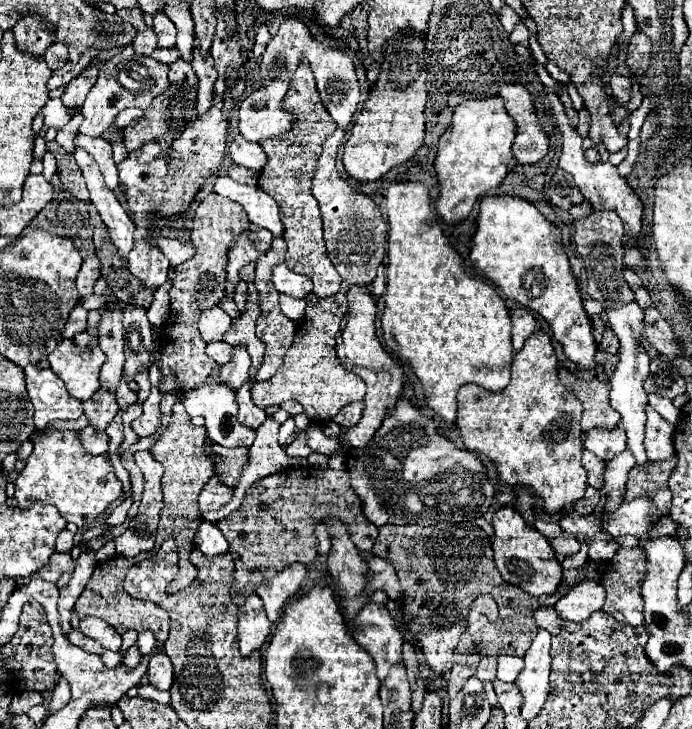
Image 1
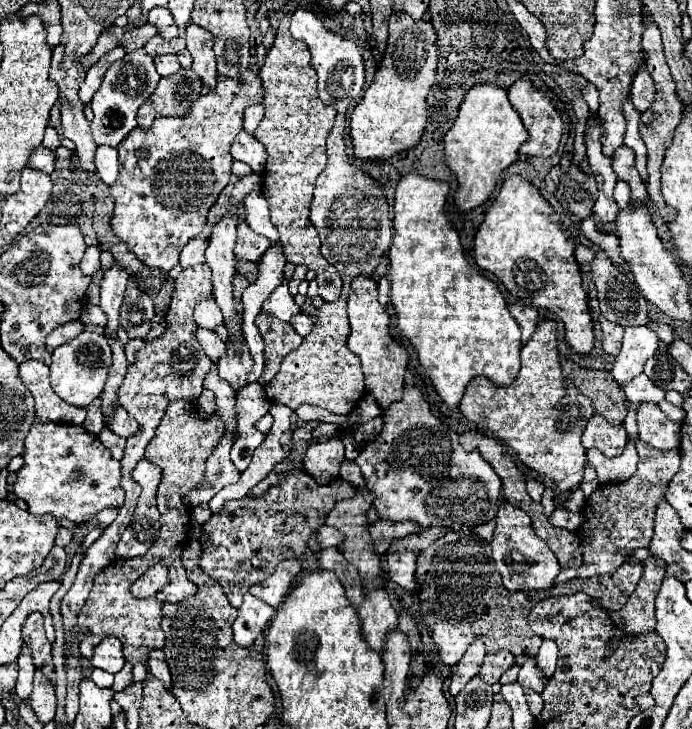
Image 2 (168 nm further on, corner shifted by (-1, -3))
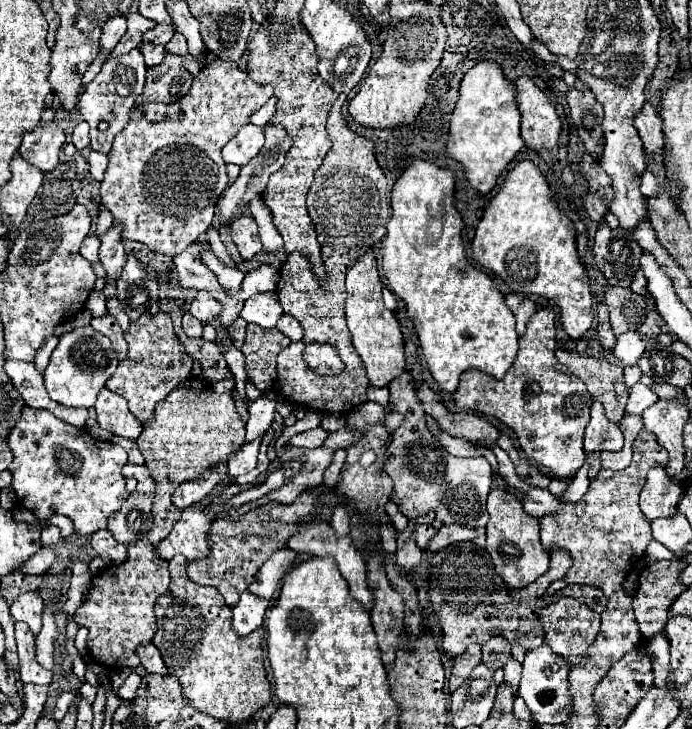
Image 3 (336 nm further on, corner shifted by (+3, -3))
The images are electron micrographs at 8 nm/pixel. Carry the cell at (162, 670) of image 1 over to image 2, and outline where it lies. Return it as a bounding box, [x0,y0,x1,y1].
[147,650,171,688]

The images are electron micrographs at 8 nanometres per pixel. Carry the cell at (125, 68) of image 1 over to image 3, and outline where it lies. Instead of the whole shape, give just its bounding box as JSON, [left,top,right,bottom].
[79,48,147,154]

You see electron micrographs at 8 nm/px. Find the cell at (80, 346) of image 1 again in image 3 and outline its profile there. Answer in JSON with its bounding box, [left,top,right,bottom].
[43,326,119,408]

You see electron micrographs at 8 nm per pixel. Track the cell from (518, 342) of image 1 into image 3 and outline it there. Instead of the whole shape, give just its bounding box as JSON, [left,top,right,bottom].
[505,294,537,336]

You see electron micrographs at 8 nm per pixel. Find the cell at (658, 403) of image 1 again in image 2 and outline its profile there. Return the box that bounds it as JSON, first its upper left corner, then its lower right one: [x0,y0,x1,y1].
[625,374,665,402]

